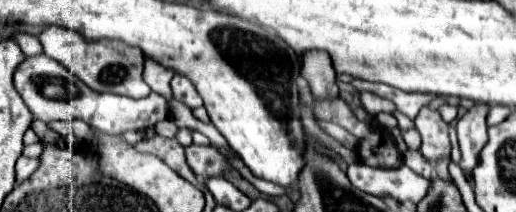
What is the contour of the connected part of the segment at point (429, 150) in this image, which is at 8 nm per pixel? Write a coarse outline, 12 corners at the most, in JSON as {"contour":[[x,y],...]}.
{"contour":[[422,107],[414,125],[420,151],[434,165],[450,153],[448,125]]}

